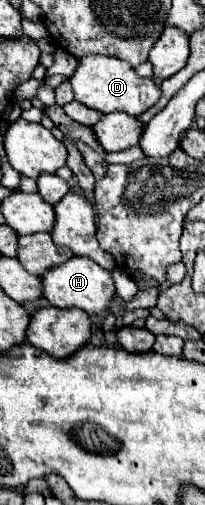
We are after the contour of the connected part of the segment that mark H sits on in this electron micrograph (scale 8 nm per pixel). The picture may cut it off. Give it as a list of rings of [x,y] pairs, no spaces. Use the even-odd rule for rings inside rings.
[[[74,256],[66,264],[60,264],[54,270],[48,270],[44,276],[44,298],[56,308],[80,308],[88,314],[102,314],[116,296],[116,286],[112,284],[112,272],[100,268],[94,260]]]

